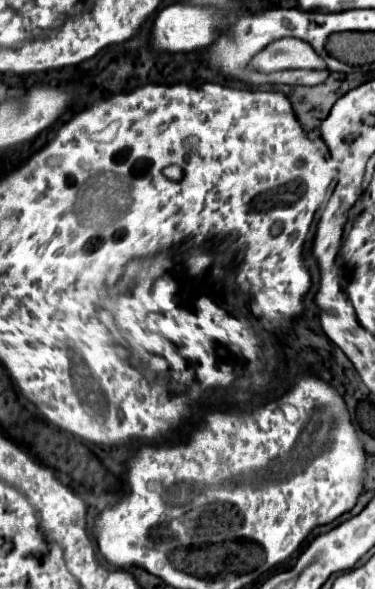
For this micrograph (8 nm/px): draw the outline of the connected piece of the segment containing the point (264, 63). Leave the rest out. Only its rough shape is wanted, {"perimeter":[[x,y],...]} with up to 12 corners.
{"perimeter":[[280,38],[260,50],[252,70],[326,68],[308,42]]}

